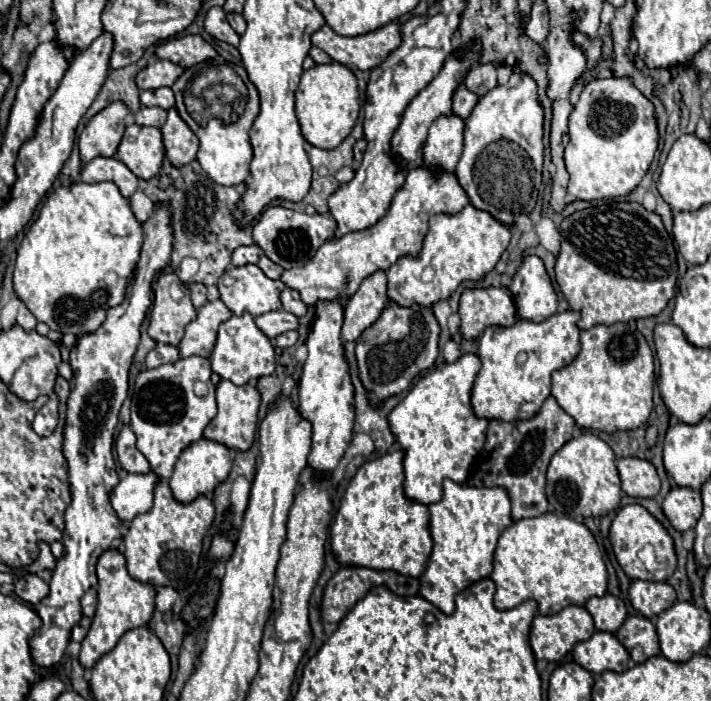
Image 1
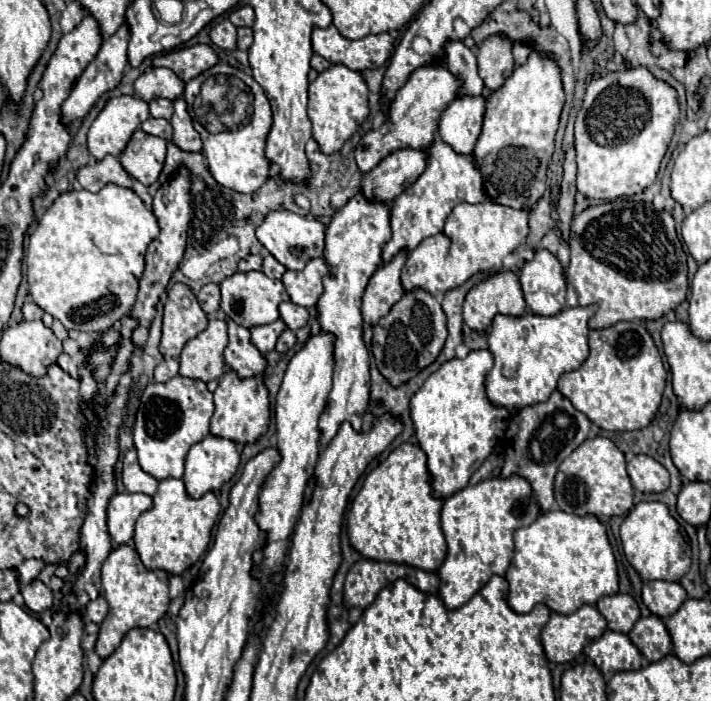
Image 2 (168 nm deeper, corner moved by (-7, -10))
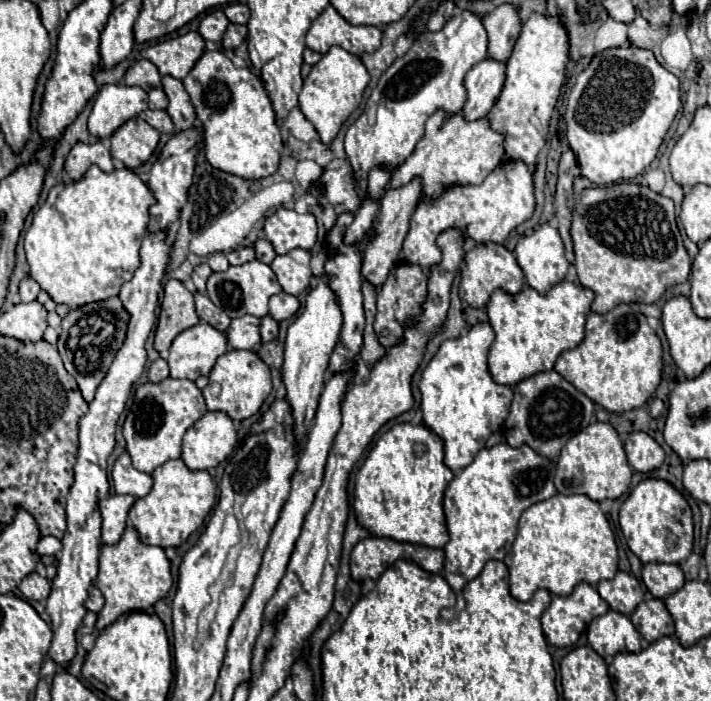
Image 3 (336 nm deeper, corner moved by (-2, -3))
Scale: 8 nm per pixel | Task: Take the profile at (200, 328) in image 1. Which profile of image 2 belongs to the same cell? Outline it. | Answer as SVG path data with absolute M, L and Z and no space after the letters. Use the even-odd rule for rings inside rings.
M209 320L207 328L191 338L179 356L179 374L191 380L209 382L225 372L223 350L227 346L227 324Z

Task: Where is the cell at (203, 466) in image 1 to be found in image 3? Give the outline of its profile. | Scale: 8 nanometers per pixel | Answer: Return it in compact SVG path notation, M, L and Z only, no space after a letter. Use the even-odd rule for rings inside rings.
M208 411L184 435L182 461L192 471L218 467L236 447L236 425L226 413Z

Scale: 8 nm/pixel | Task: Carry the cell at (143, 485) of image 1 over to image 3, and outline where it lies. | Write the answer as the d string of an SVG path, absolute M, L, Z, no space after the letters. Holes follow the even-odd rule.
M110 495L100 501L100 513L102 513L102 543L118 543L126 529L128 511L134 505L132 495Z

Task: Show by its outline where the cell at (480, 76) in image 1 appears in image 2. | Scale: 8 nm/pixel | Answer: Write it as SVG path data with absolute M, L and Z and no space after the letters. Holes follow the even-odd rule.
M487 38L475 50L479 76L489 90L497 90L511 70L515 70L515 60L511 54L513 42L509 38Z

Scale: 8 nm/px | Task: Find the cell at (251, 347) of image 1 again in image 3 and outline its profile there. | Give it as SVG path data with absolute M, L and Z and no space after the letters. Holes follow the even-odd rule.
M194 293L194 301L196 301L196 311L202 321L210 323L218 331L224 331L230 327L230 317L220 307L214 307L214 303L210 303L210 299L206 295Z

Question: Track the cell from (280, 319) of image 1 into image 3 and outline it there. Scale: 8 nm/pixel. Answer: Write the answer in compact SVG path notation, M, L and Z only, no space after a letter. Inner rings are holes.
M254 315L232 319L232 325L230 325L230 331L226 331L226 337L232 349L254 349L262 341L260 319Z

